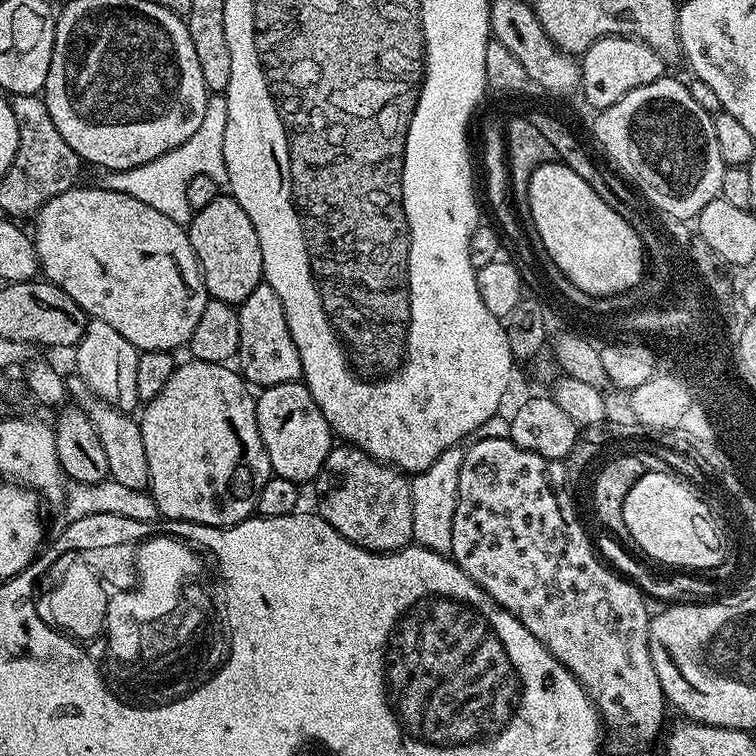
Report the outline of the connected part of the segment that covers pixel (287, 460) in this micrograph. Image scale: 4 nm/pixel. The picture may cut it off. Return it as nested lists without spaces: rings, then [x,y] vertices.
[[[303,382],[279,384],[263,389],[256,396],[256,421],[262,442],[266,446],[266,454],[270,458],[273,473],[282,478],[290,478],[295,484],[303,485],[304,480],[315,481],[328,457],[328,452],[334,447],[334,433],[328,427],[322,410],[318,410],[318,402],[310,394]]]

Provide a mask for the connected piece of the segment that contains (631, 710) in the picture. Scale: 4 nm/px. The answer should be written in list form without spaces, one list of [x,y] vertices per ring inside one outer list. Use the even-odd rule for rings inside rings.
[[[507,436],[485,440],[473,439],[464,453],[462,474],[458,474],[458,502],[454,506],[454,538],[450,556],[473,582],[482,586],[482,590],[490,594],[490,598],[494,598],[494,602],[498,602],[506,611],[514,614],[514,618],[518,618],[518,622],[522,622],[522,626],[526,626],[526,630],[530,630],[530,634],[534,634],[534,638],[538,638],[538,642],[542,642],[542,646],[546,646],[546,650],[550,650],[550,654],[554,654],[554,658],[558,658],[558,662],[562,662],[562,666],[566,666],[566,670],[574,674],[574,678],[596,705],[596,711],[599,712],[603,727],[606,729],[607,739],[609,736],[620,748],[644,748],[659,738],[660,731],[662,731],[661,736],[665,731],[664,708],[666,709],[662,682],[658,682],[658,674],[654,670],[654,662],[648,649],[650,611],[648,612],[647,606],[644,605],[642,594],[644,592],[632,580],[625,579],[613,571],[598,555],[593,541],[588,541],[575,510],[571,508],[572,500],[567,496],[569,493],[565,491],[566,478],[564,460],[542,458],[542,454],[522,450],[522,446],[518,446]]]

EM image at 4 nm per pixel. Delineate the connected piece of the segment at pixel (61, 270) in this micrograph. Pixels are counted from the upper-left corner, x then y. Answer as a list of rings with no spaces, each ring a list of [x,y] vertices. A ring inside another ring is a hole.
[[[77,186],[40,207],[34,223],[36,258],[43,279],[70,294],[91,319],[114,326],[140,352],[175,353],[176,348],[187,345],[210,297],[194,246],[190,246],[187,227],[181,221],[166,218],[166,214],[154,210],[154,206],[146,206],[146,202],[138,202],[138,198],[130,198],[130,194],[118,194],[103,186]]]

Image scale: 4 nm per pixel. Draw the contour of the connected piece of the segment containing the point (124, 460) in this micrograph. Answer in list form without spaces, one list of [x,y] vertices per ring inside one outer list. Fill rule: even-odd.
[[[69,375],[66,383],[69,397],[88,415],[94,430],[100,436],[102,450],[106,450],[106,466],[111,480],[126,486],[129,490],[147,489],[150,482],[150,466],[146,466],[146,445],[142,443],[139,419],[135,415],[120,412],[106,401],[93,396],[90,386],[86,386],[81,376]]]

